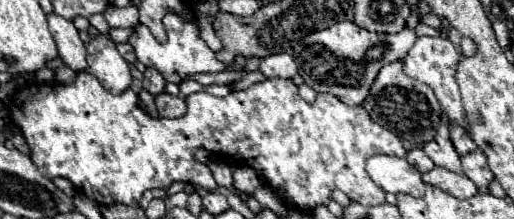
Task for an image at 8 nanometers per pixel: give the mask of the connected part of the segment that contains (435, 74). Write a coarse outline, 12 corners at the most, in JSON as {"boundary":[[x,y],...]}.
{"boundary":[[418,37],[404,73],[430,85],[448,119],[468,133],[452,41]]}

